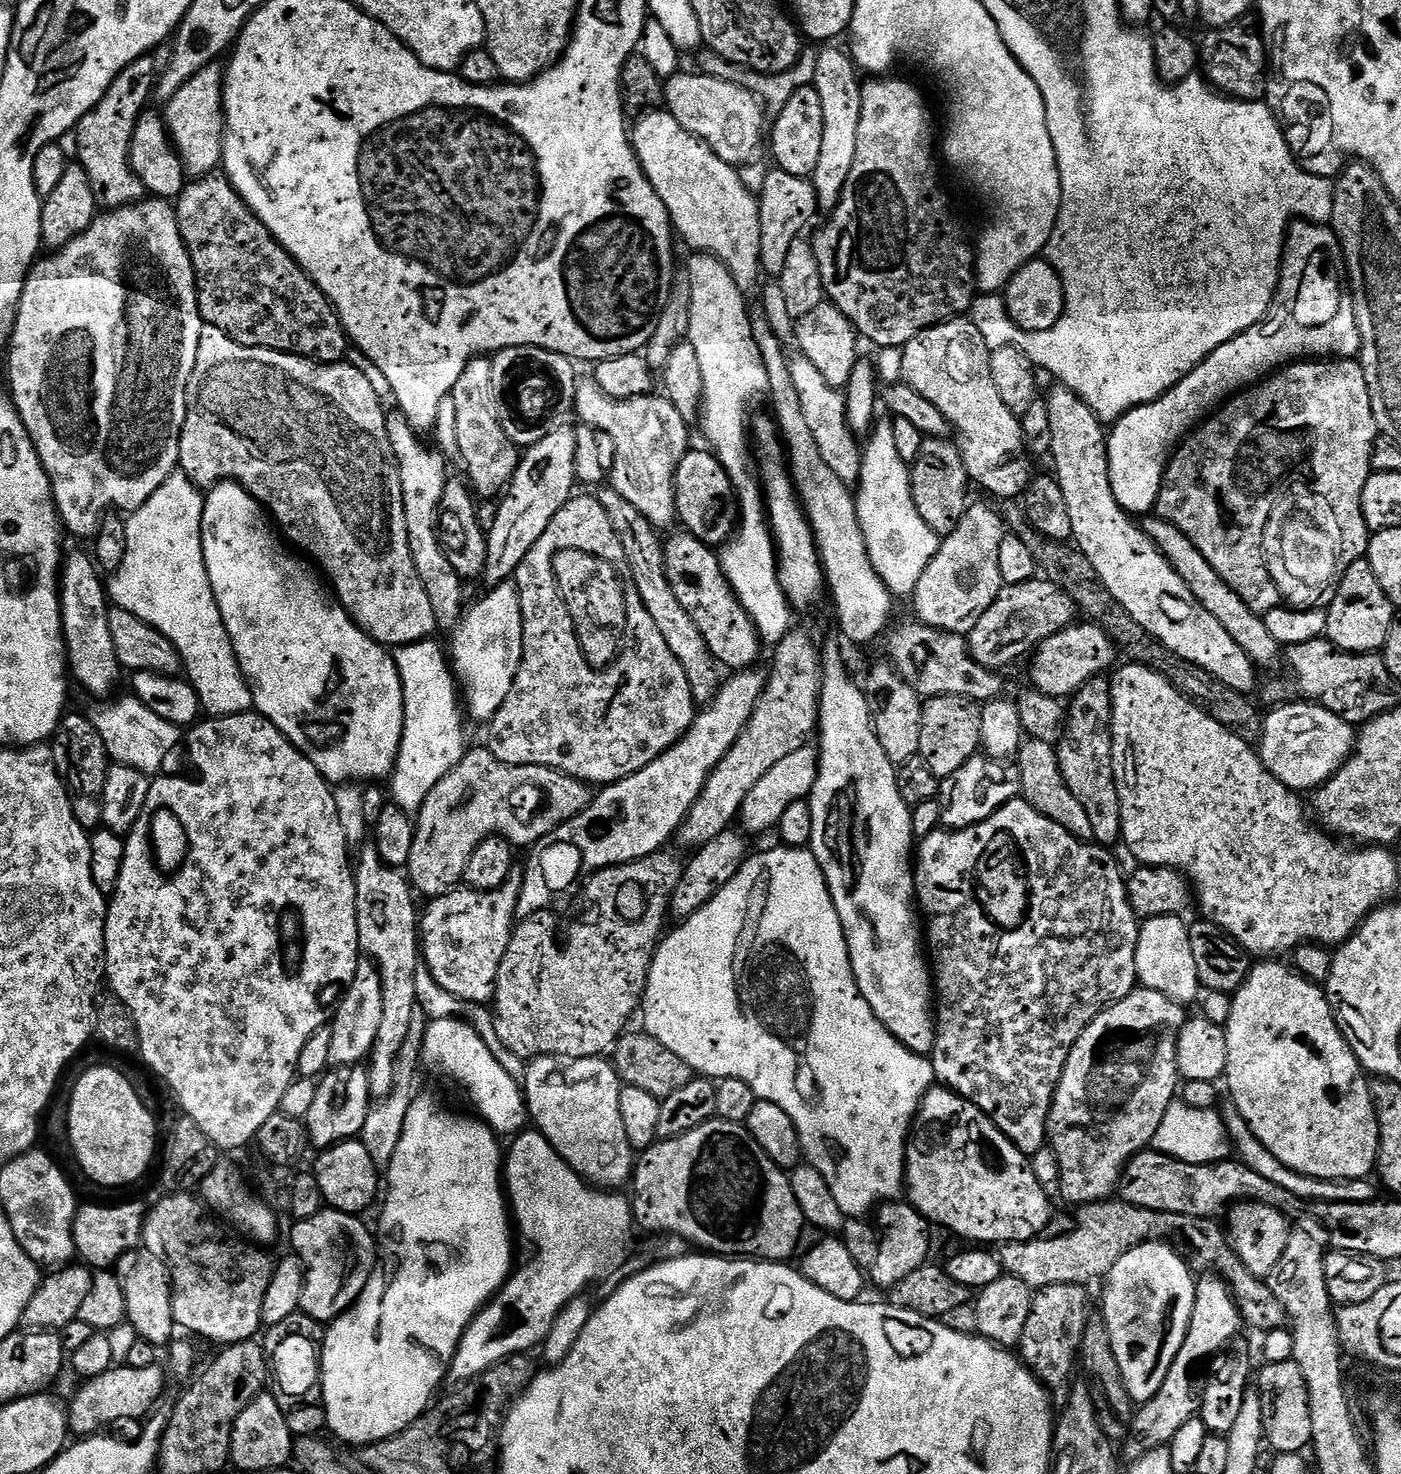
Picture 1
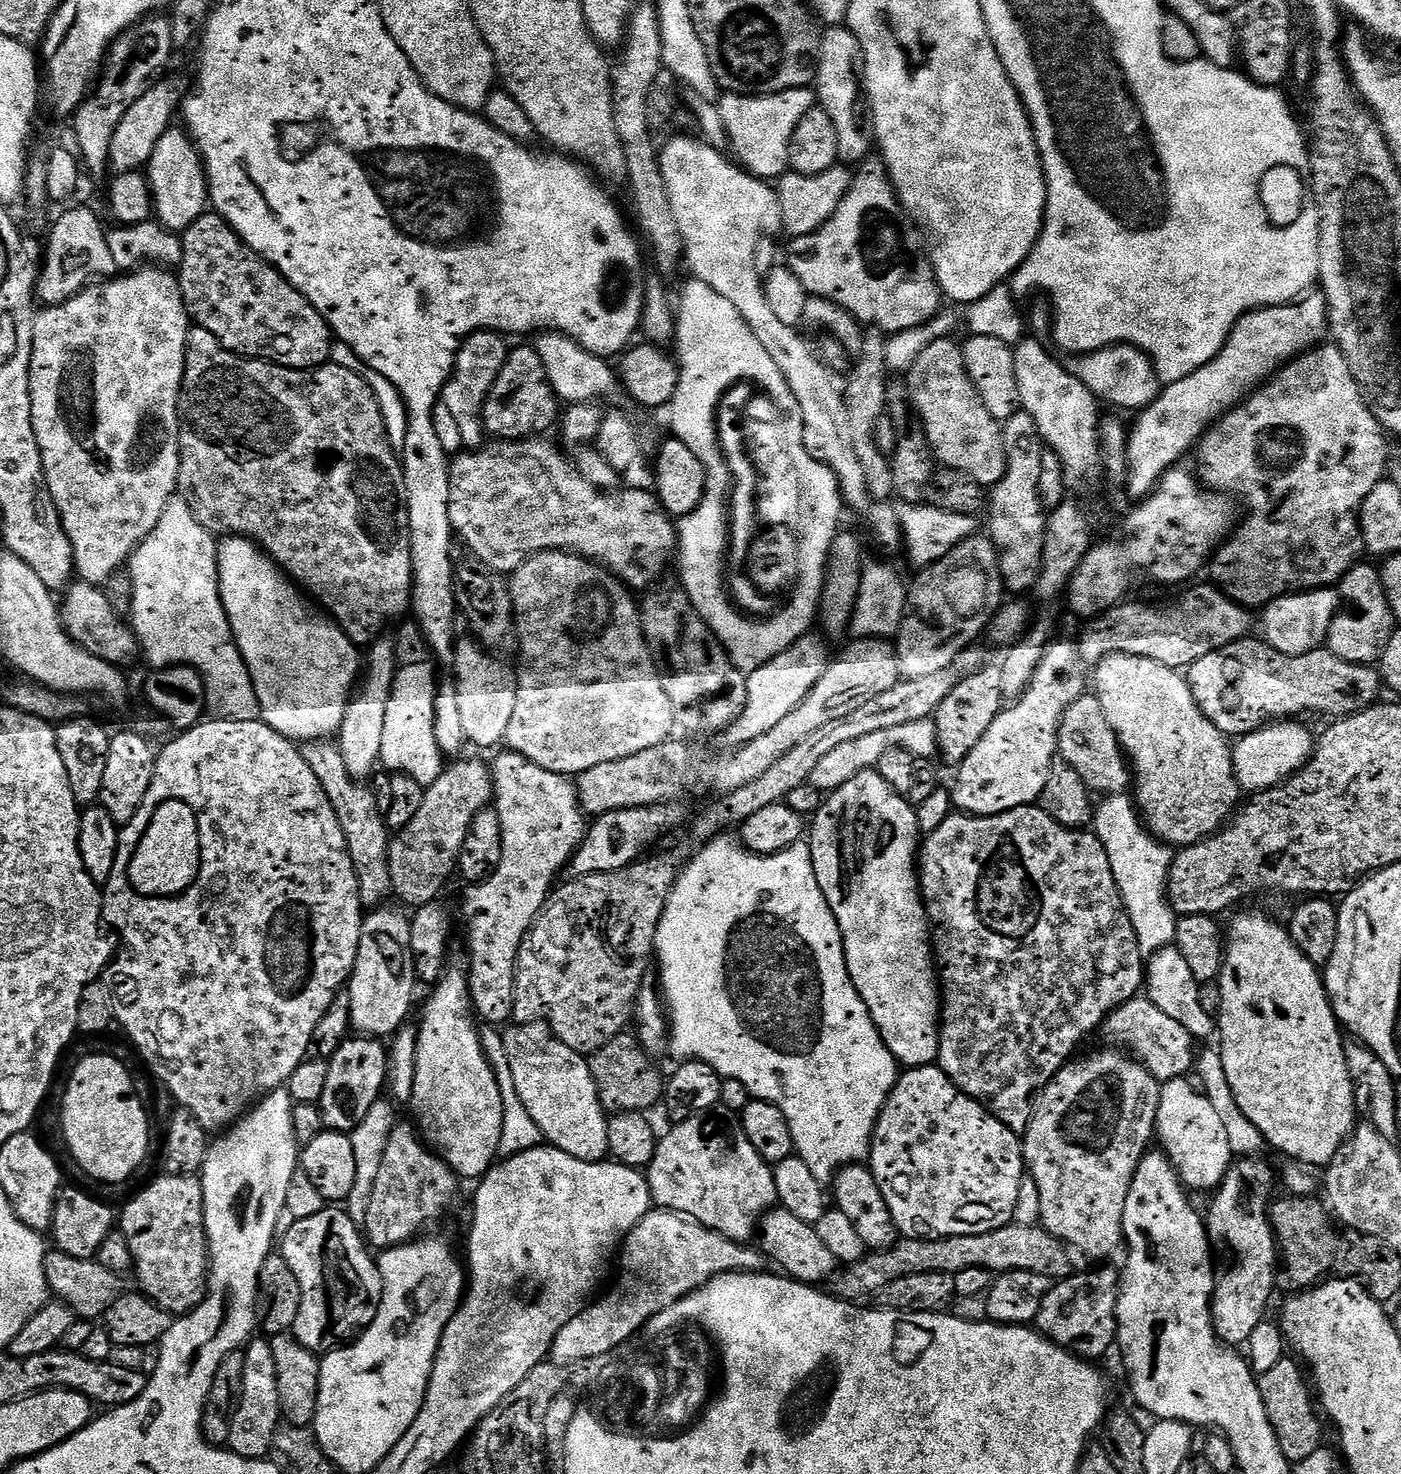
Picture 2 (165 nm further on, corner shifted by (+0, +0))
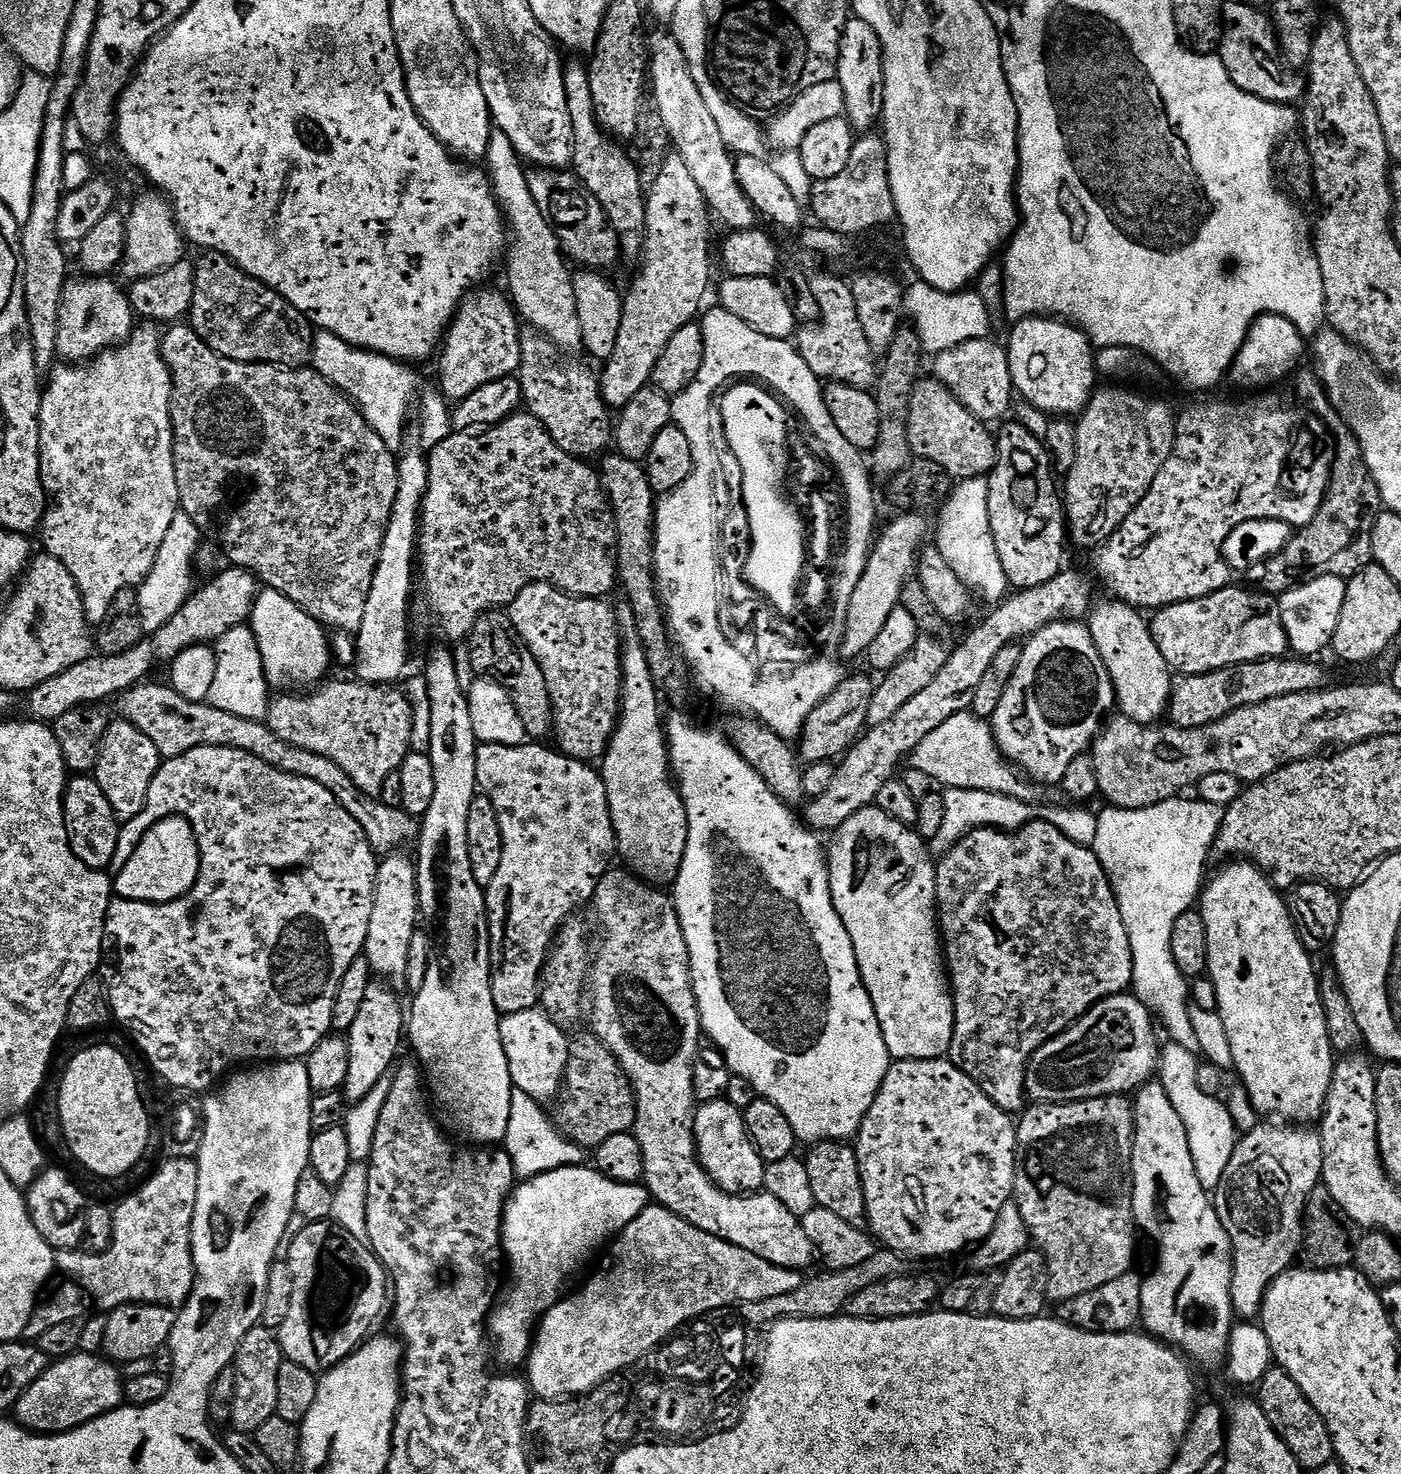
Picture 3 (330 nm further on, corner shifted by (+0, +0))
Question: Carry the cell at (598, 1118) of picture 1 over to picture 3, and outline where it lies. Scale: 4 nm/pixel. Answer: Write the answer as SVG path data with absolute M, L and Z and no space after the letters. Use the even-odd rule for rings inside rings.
M536 1008L501 1019L502 1050L506 1050L506 1062L510 1066L510 1078L515 1091L530 1094L530 1098L541 1102L555 1101L559 1097L568 1065L570 1043L569 1033L564 1032L567 1031L555 1024L547 1012Z

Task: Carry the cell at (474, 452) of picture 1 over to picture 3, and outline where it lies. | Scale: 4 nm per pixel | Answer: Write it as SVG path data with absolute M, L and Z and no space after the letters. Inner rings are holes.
M477 287L465 295L442 341L438 391L449 402L465 400L478 390L478 386L486 386L486 382L494 382L498 378L516 376L520 371L522 328L516 309L503 291L495 292L488 287Z

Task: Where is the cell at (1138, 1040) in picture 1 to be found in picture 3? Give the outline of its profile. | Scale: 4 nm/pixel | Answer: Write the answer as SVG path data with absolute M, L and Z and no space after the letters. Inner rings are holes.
M1127 1095L1103 1096L1069 1104L1033 1103L1019 1117L1014 1203L1022 1210L1029 1237L1048 1263L1049 1301L1078 1298L1078 1294L1098 1290L1098 1286L1133 1271L1138 1237L1132 1212L1132 1137L1136 1134L1133 1107Z

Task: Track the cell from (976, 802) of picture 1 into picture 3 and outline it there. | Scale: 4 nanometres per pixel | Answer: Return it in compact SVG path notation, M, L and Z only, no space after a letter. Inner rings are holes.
M1058 620L1048 624L1041 632L1027 637L1023 645L1022 662L1006 686L1006 694L990 721L996 744L1004 759L1015 766L1027 779L1037 785L1059 785L1074 758L1085 755L1099 736L1101 728L1113 715L1116 695L1110 674L1094 646L1087 623L1074 620Z

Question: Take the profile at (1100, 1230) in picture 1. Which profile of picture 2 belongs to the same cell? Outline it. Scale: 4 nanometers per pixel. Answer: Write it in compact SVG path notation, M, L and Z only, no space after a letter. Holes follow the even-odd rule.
M1007 1224L986 1234L962 1234L939 1238L902 1238L892 1248L869 1251L864 1259L841 1267L831 1277L831 1295L838 1300L860 1302L864 1292L875 1294L890 1286L894 1278L906 1278L910 1274L946 1274L953 1277L970 1266L985 1268L987 1272L1033 1272L1047 1276L1049 1281L1063 1280L1073 1275L1072 1256L1067 1244L1059 1237L1047 1232L1043 1226Z

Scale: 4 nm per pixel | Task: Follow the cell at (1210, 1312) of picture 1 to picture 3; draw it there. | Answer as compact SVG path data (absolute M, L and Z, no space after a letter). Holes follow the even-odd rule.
M1264 1123L1253 1132L1243 1133L1239 1137L1230 1158L1230 1166L1224 1168L1214 1193L1216 1213L1232 1243L1232 1310L1244 1322L1252 1322L1259 1317L1269 1286L1297 1263L1296 1251L1301 1251L1302 1237L1306 1231L1302 1221L1306 1216L1308 1195L1322 1180L1322 1142L1319 1131L1307 1132L1304 1126L1275 1128L1272 1125L1275 1123Z

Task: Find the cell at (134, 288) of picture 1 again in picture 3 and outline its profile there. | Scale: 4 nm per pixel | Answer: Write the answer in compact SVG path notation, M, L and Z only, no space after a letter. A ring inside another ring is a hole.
M144 322L133 328L132 337L115 350L105 350L87 362L60 362L47 373L46 387L40 398L40 477L44 483L44 493L48 496L48 509L44 511L43 551L47 555L58 558L66 570L74 578L78 590L82 594L84 613L88 623L93 626L103 625L106 610L110 610L110 602L114 602L120 590L139 589L140 583L148 579L154 566L154 558L162 551L162 538L170 530L170 522L174 522L180 511L178 498L178 482L174 474L174 450L172 449L172 375L164 361L160 349L162 332L155 323Z

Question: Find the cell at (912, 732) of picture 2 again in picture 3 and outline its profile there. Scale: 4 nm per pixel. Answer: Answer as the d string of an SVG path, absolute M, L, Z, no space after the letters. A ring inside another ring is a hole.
M971 711L962 714L954 714L954 718L942 722L938 730L933 730L918 742L918 746L912 751L910 757L911 767L922 770L922 774L930 774L930 778L937 785L944 784L945 789L966 788L973 792L1001 792L1003 796L1010 796L1013 800L1035 801L1037 798L1037 785L1033 781L1025 778L1013 765L1004 759L996 744L996 735L992 732L989 721L979 720L973 716Z

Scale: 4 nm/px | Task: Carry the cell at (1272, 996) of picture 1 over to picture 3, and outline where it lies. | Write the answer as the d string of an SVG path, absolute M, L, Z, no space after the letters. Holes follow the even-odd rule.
M1232 862L1229 868L1224 868L1220 873L1217 874L1216 877L1209 879L1207 881L1206 887L1202 892L1202 899L1198 904L1198 911L1202 913L1204 916L1204 921L1206 922L1206 938L1208 939L1208 970L1207 975L1214 982L1214 986L1218 990L1218 1011L1220 1017L1222 1018L1222 1026L1226 1026L1226 1038L1230 1038L1230 1054L1234 1054L1234 1062L1232 1063L1232 1068L1234 1072L1237 1072L1239 1083L1243 1084L1244 1089L1248 1091L1248 1097L1250 1098L1250 1102L1253 1106L1256 1107L1257 1113L1266 1115L1268 1118L1276 1118L1272 1116L1285 1116L1285 1121L1288 1122L1308 1122L1304 1120L1313 1120L1313 1122L1319 1121L1321 1117L1324 1115L1324 1103L1326 1102L1326 1098L1328 1097L1328 1091L1330 1090L1330 1082L1332 1081L1332 1071L1336 1068L1337 1057L1334 1055L1332 1051L1332 1047L1330 1046L1330 1034L1326 1034L1326 1014L1322 1014L1322 998L1320 997L1320 982L1318 979L1317 969L1312 969L1312 960L1313 957L1309 952L1302 946L1302 942L1298 938L1298 934L1296 933L1296 928L1292 924L1292 919L1290 918L1290 914L1288 913L1288 906L1285 900L1285 897L1281 895L1279 891L1274 887L1271 880L1268 879L1267 876L1264 875L1263 872L1260 871L1259 868L1256 867L1255 864L1251 862Z

